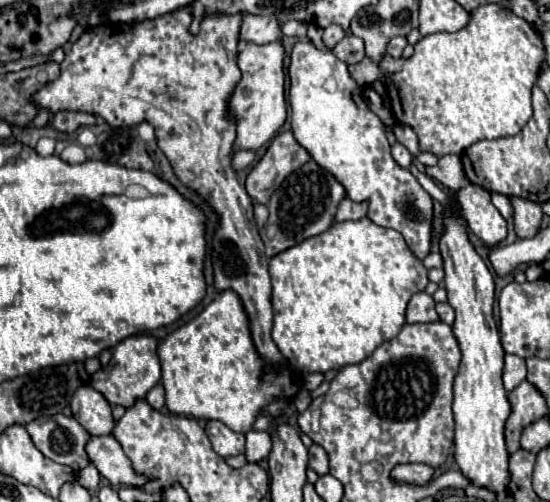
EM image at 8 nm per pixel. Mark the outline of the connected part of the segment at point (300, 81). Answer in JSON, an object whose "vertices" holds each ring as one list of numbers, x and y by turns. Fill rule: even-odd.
{"vertices":[[297,43,291,53,291,65,289,65,289,79,291,79,291,89,289,89,289,103,291,103,291,129,295,139,299,141,301,147,307,149,307,153,313,157,317,165,321,165,325,171,333,173,337,181,347,191,347,197,351,201,367,201,367,217,381,227,389,227,399,231,409,249,413,251,415,257,425,259,431,251,431,225,433,225,433,200,431,195,419,185,417,177,409,173,407,169,399,167,393,157,391,157,391,147,385,137,385,125,383,121,367,107,361,87,351,79,347,65,337,59,329,51,317,49,313,43],[327,79,333,83,333,89,325,89]]}

